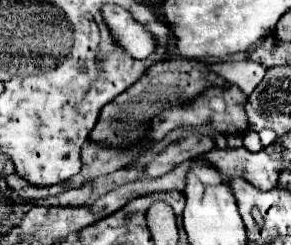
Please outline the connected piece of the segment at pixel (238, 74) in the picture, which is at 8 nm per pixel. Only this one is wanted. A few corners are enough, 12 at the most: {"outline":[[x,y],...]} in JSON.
{"outline":[[217,62],[213,70],[251,94],[267,68],[253,62]]}

